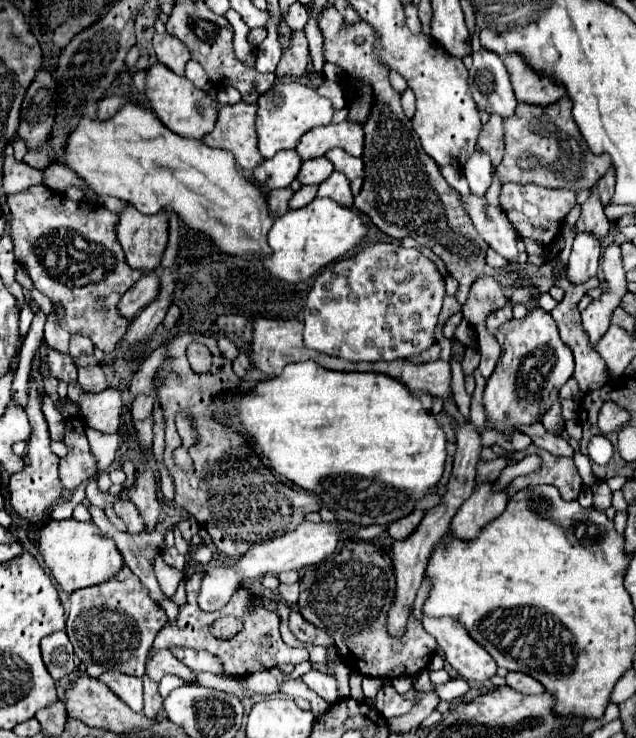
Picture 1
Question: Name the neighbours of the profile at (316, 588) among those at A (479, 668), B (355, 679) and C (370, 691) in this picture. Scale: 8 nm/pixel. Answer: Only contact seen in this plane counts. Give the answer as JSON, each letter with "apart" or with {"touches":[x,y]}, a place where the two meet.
{"A":{"touches":[430,635]},"B":{"touches":[359,672]},"C":{"touches":[373,677]}}

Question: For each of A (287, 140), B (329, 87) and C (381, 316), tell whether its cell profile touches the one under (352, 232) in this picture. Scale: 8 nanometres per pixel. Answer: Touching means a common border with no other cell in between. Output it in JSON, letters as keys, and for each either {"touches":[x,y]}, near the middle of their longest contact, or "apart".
{"A":"apart","B":"apart","C":{"touches":[338,260]}}

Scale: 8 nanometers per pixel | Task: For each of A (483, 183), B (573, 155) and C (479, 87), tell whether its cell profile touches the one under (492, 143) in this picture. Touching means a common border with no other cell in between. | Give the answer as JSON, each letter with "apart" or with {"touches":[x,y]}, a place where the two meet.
{"A":{"touches":[487,154]},"B":{"touches":[503,142]},"C":{"touches":[497,114]}}

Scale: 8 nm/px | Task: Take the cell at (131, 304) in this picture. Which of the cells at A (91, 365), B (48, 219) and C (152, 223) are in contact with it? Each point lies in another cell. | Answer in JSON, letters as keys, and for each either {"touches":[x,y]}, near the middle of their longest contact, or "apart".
{"A":"apart","B":{"touches":[122,296]},"C":{"touches":[149,272]}}

